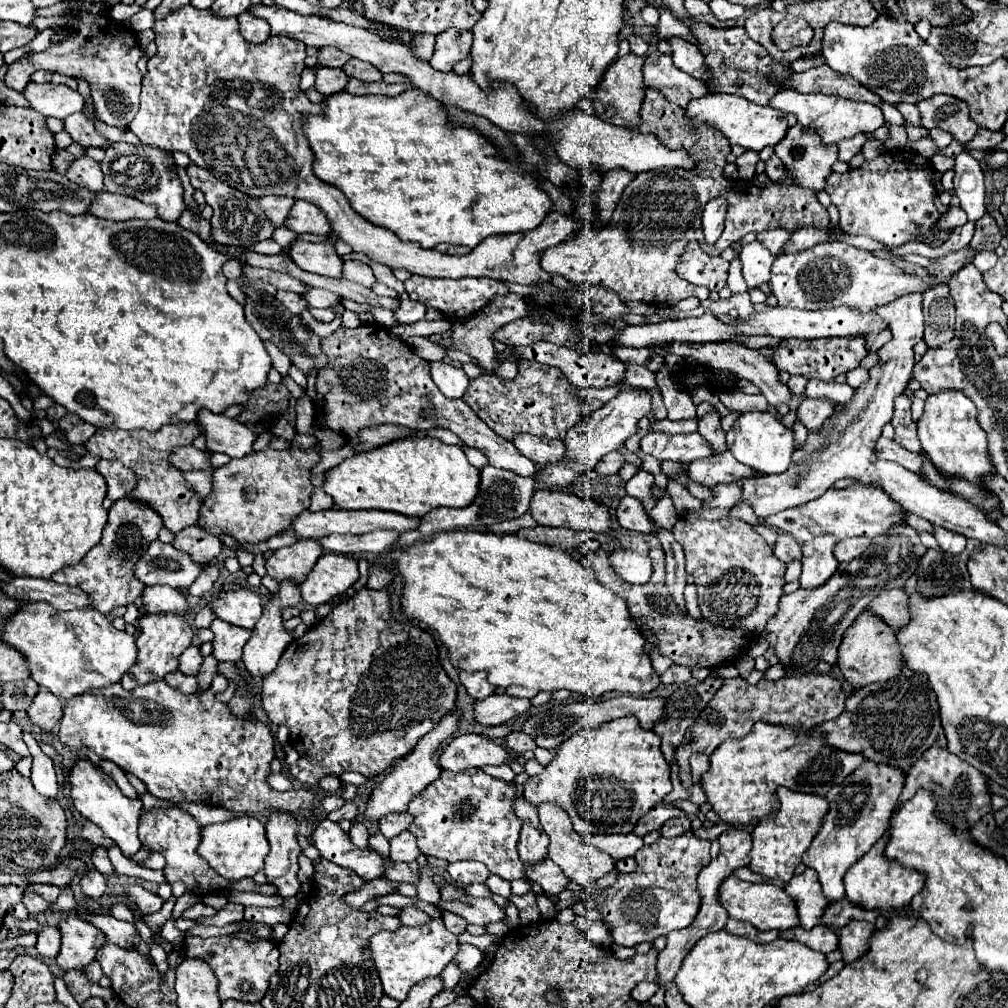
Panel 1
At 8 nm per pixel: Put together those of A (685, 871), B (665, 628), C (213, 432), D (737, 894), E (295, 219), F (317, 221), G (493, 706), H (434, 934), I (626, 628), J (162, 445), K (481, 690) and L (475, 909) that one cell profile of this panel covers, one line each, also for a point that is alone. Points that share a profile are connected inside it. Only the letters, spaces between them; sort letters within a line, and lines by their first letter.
A
B
C
D
E F
G
H
I
J
K
L

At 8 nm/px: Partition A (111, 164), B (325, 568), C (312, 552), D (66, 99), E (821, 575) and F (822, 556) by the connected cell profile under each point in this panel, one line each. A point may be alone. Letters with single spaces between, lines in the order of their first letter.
A
B
C
D
E F

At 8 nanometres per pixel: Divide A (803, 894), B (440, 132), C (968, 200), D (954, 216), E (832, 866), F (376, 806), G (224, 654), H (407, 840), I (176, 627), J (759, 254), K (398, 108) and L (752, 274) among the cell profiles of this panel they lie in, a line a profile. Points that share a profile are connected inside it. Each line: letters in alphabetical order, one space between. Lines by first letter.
A
B K
C
D
E
F
G
H
I
J L

